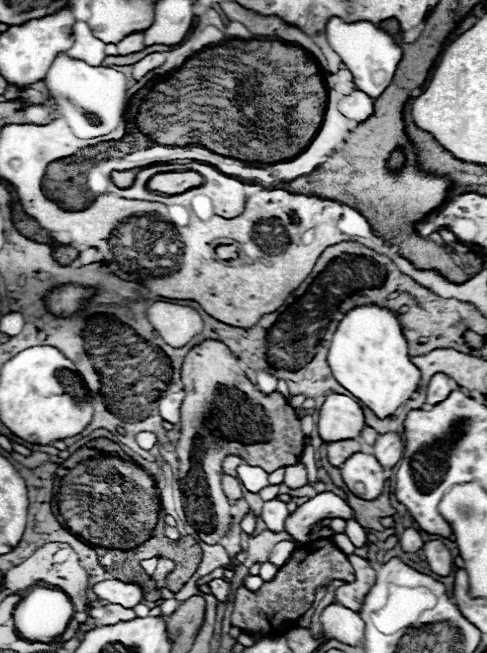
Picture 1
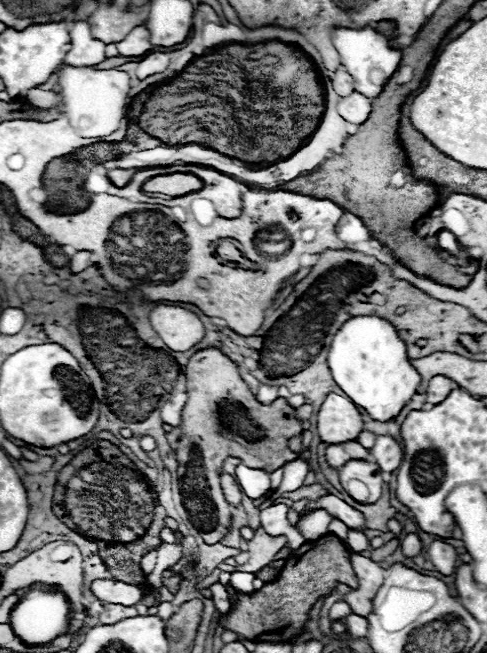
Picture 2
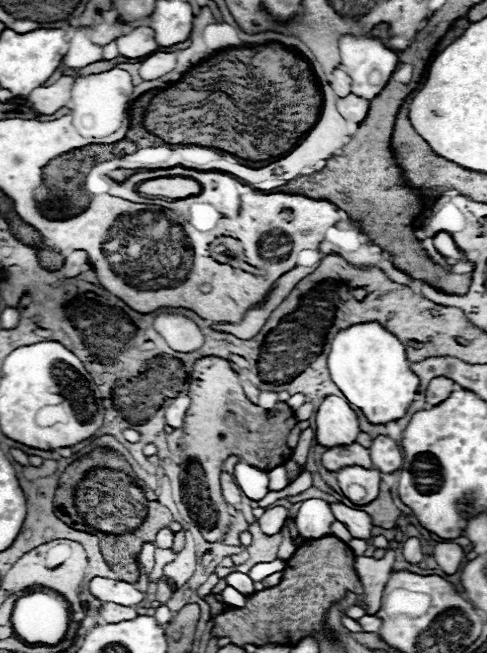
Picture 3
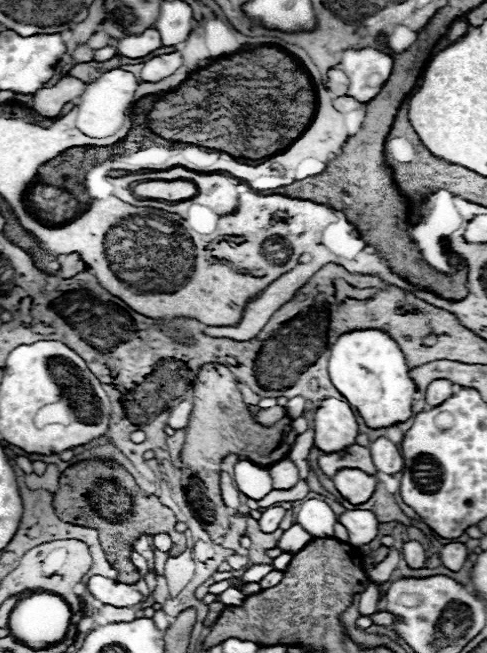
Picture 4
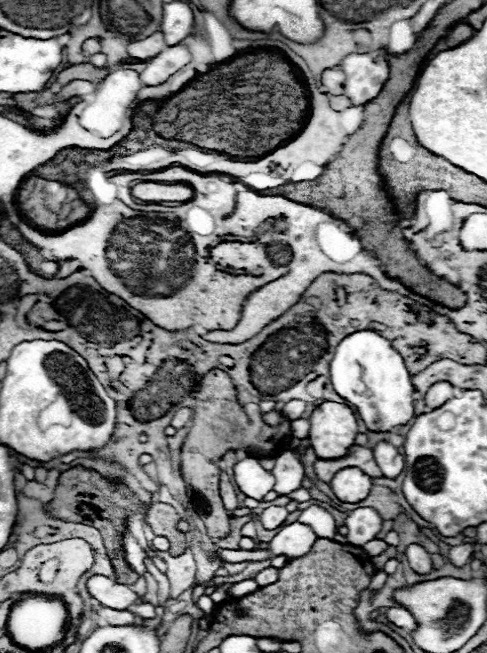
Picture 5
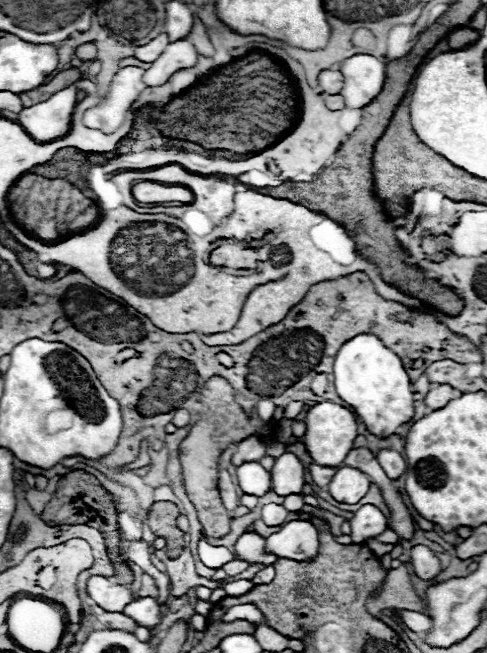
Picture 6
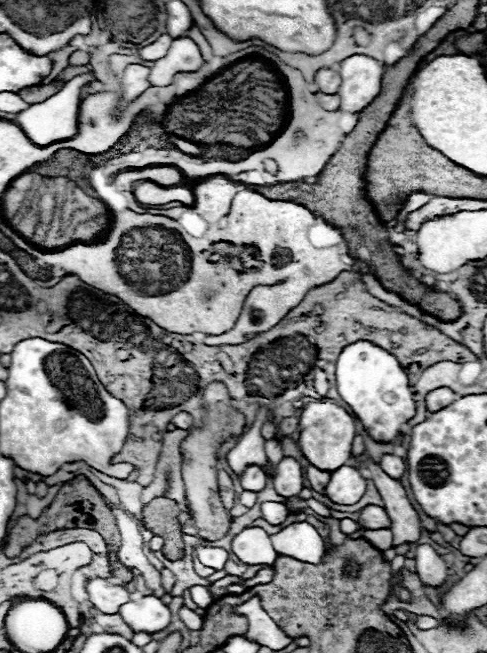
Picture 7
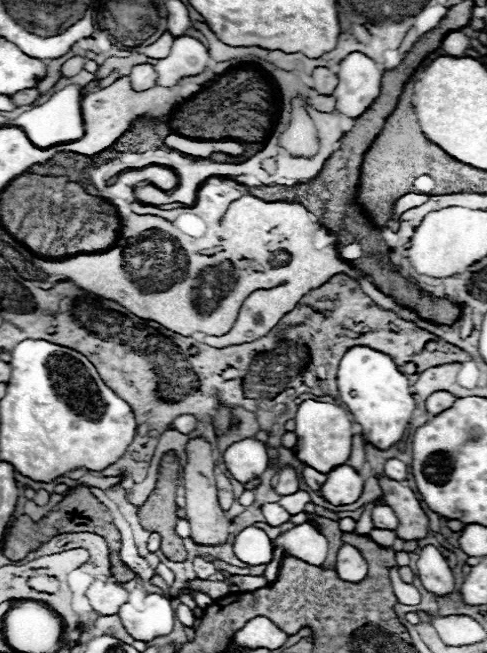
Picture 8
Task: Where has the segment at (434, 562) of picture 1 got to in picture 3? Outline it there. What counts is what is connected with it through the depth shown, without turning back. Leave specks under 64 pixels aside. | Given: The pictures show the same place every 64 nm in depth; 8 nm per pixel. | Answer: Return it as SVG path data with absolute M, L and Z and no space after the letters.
M438 542L434 546L434 558L438 562L438 566L446 572L446 574L454 574L458 572L462 560L464 560L464 550L458 544L452 542Z

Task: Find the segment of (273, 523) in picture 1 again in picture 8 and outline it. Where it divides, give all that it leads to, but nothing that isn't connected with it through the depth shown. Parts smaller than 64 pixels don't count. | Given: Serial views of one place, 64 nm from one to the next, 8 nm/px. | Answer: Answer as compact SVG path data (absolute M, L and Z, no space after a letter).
M276 502L274 504L264 504L262 506L262 514L264 514L264 518L266 518L266 522L270 526L280 526L280 524L288 522L288 518L290 518L290 514Z

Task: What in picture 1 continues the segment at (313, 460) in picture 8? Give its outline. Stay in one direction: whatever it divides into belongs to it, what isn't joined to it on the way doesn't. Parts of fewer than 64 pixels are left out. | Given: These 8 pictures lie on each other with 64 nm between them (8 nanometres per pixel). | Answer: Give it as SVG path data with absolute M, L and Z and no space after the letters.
M328 394L318 418L318 434L324 442L352 440L364 428L364 412L356 398L344 394Z

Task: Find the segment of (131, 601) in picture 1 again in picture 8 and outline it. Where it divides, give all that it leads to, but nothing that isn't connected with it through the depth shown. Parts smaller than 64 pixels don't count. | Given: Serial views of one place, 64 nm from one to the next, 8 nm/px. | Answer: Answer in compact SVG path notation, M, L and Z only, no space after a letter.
M108 578L108 580L94 580L86 590L86 598L94 612L98 612L100 616L110 616L118 614L120 606L126 604L128 592L118 582Z

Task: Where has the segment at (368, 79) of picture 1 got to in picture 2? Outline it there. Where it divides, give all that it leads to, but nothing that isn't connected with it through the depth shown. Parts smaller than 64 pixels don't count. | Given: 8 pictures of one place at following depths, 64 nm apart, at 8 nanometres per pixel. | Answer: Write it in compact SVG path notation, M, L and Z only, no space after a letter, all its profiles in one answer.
M366 26L362 30L336 28L334 46L336 46L338 54L340 54L344 70L354 78L354 90L362 92L362 96L370 96L370 100L376 98L384 90L384 84L396 72L396 68L400 64L400 56L402 56L400 50L394 50L388 44L386 36L374 32L370 26Z

